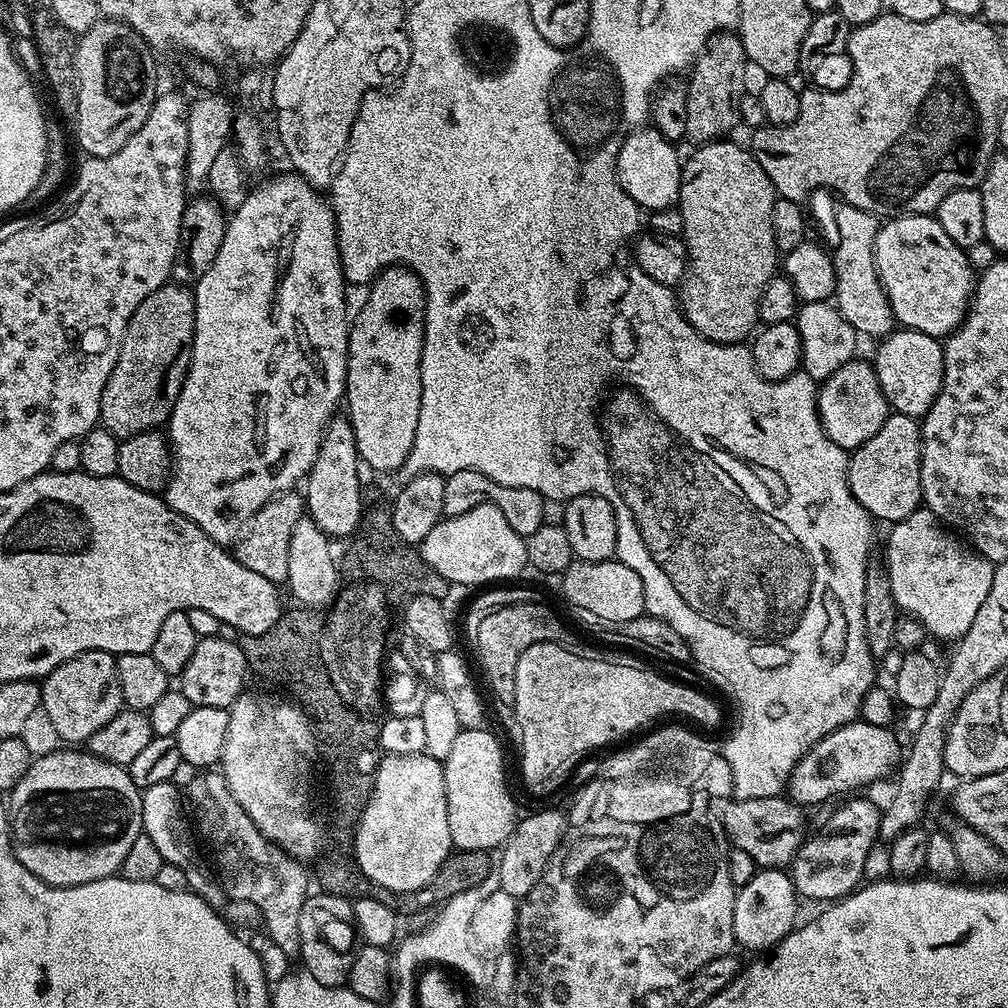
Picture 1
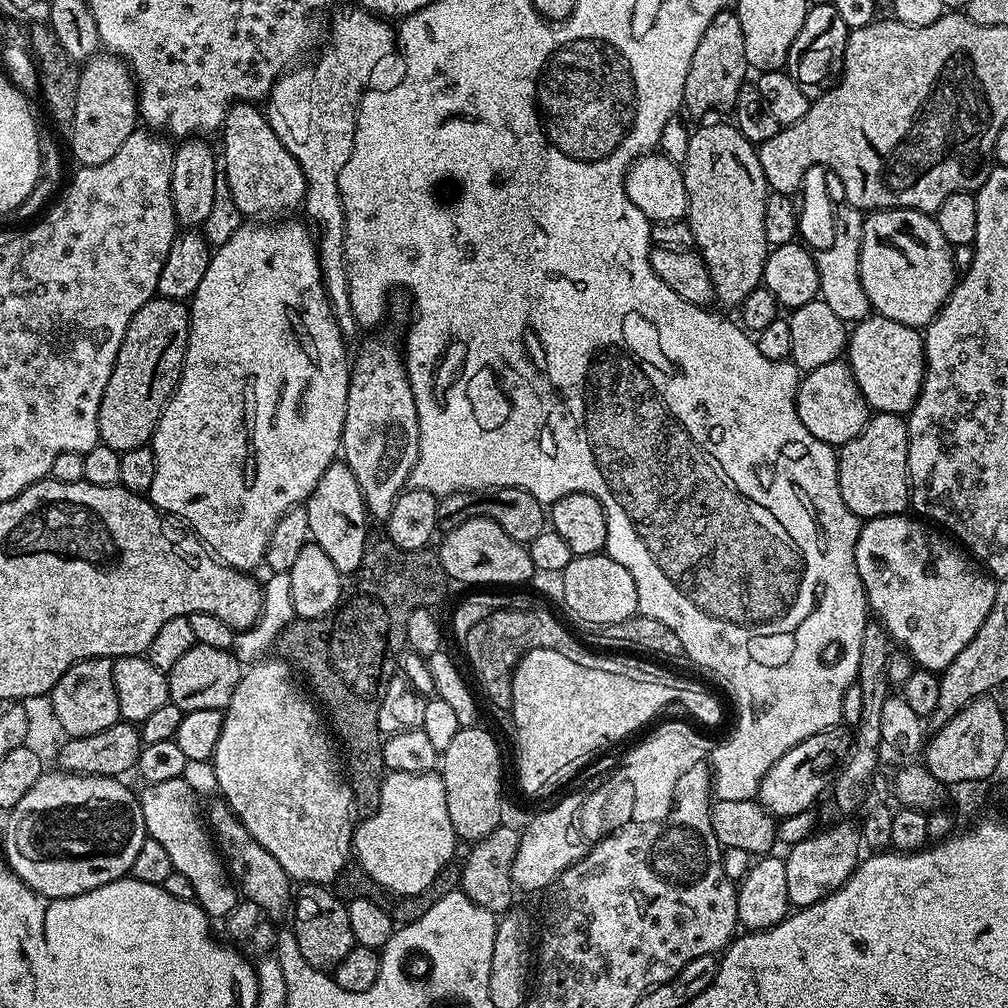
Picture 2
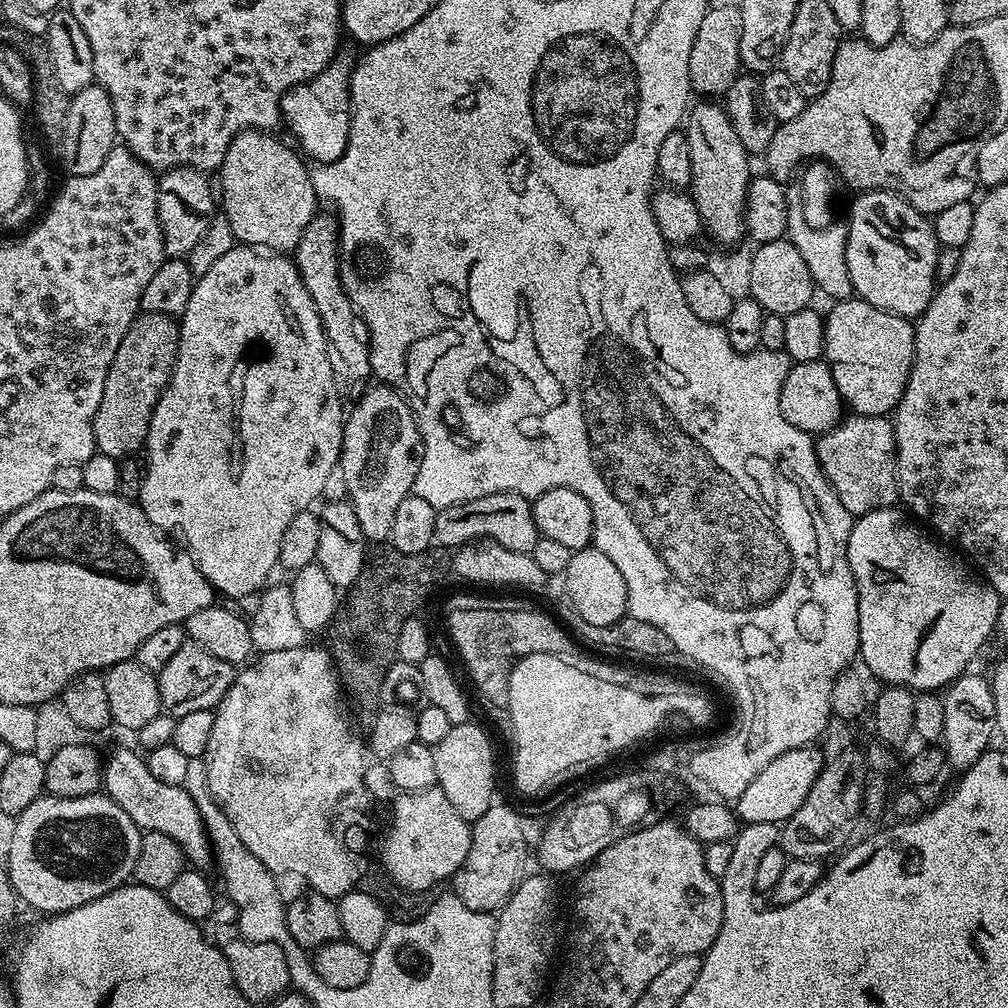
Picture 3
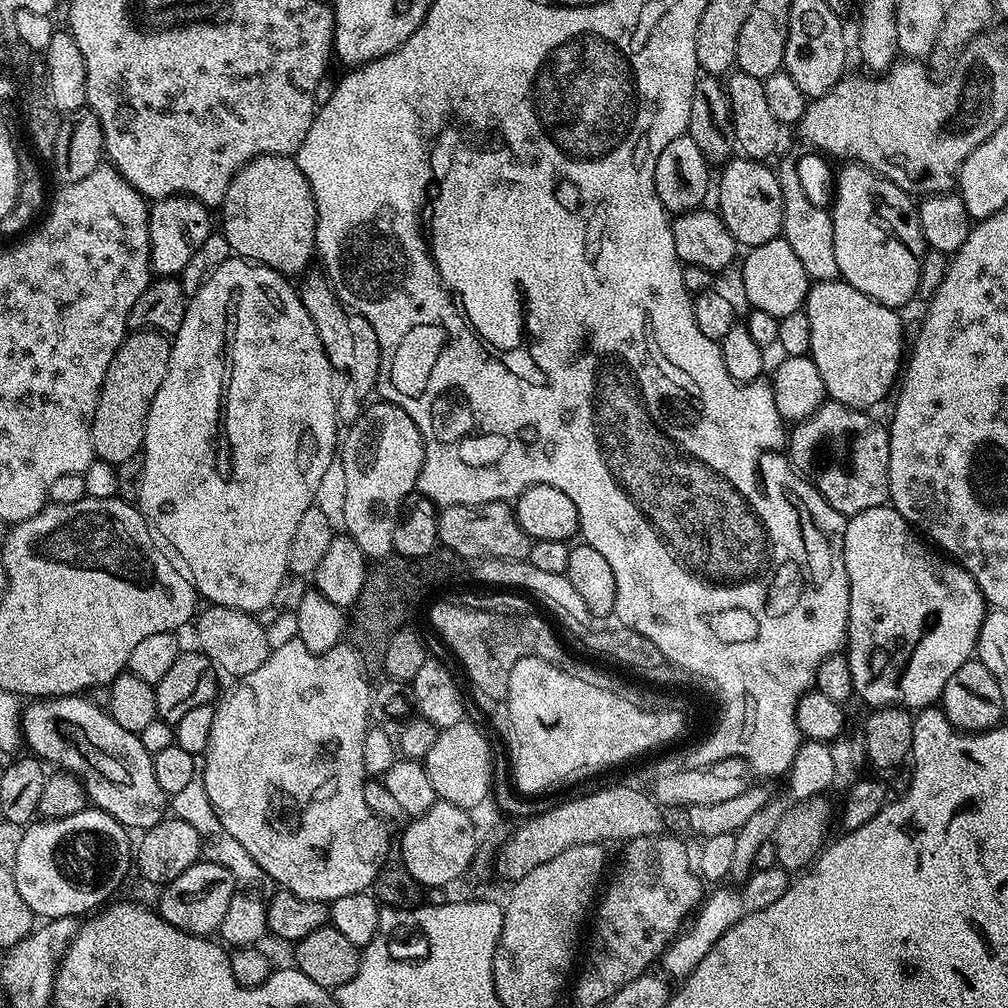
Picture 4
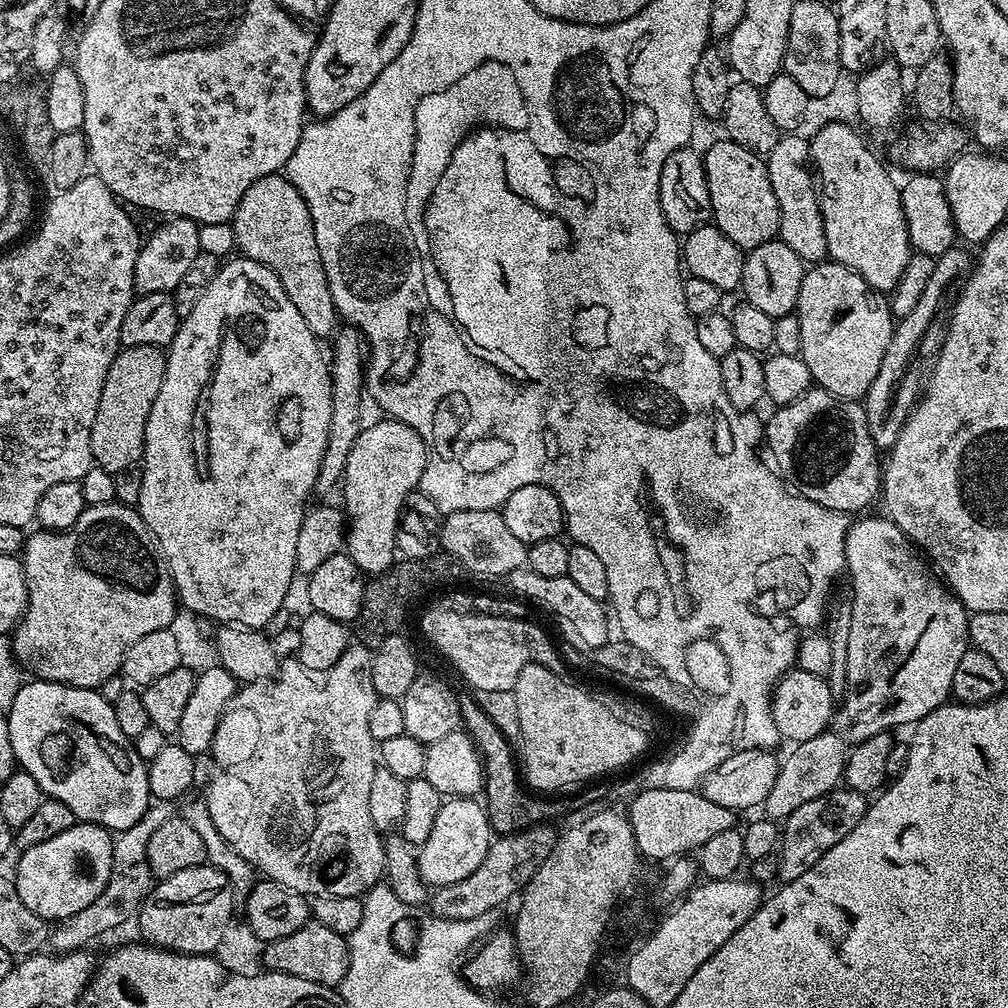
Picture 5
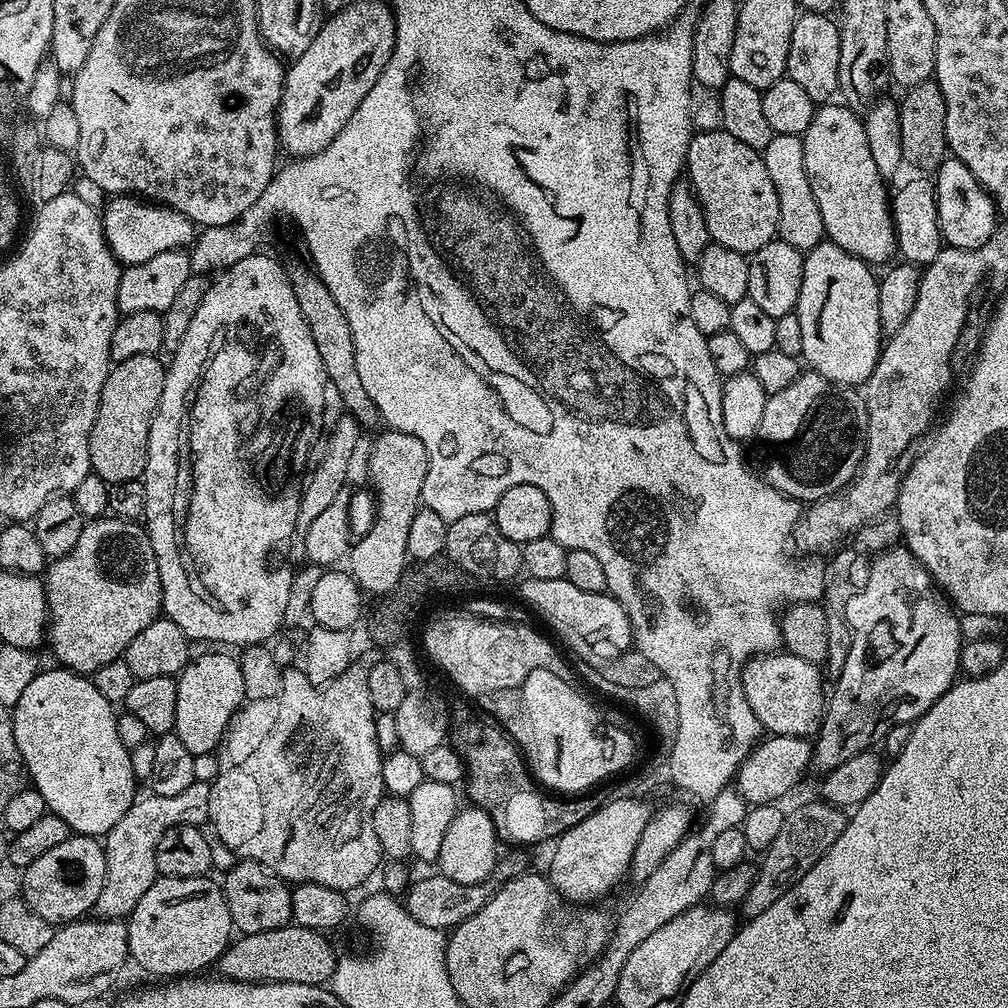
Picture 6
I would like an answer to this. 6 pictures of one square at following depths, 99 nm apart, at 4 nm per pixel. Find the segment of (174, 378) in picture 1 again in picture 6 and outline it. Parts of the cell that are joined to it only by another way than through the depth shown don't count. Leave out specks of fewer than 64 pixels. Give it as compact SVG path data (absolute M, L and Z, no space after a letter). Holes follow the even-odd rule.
M138 354L138 358L126 358L108 369L98 414L90 430L91 475L102 478L108 485L138 480L144 475L150 426L160 408L166 371L165 361L160 359L159 355Z

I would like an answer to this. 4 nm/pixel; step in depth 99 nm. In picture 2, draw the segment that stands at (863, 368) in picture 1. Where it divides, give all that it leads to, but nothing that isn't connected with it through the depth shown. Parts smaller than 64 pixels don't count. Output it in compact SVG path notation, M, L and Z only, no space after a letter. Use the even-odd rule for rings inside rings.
M844 358L803 373L800 388L796 391L796 409L798 418L802 418L802 426L806 426L814 438L833 446L842 446L858 436L870 415L866 398L862 390L858 390L852 367Z

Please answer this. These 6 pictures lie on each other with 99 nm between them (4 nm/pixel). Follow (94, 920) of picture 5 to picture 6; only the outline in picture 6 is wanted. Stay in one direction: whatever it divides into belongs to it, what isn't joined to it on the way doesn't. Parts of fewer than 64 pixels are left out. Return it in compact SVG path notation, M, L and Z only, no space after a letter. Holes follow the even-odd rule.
M198 778L186 790L166 798L151 794L141 795L118 818L118 822L103 837L104 857L106 858L106 878L102 886L102 894L98 894L94 912L102 920L124 920L138 906L142 894L150 890L156 881L156 847L158 838L166 834L168 828L179 824L203 825L210 814L211 783Z

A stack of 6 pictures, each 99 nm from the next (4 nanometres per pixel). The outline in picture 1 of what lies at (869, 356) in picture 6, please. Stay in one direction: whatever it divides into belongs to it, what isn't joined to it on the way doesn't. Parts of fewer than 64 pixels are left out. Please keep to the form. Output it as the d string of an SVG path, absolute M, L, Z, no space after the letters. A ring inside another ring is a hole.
M913 328L893 330L879 341L874 355L878 386L886 398L889 409L903 416L922 418L930 410L944 373L944 346L937 337L922 334Z

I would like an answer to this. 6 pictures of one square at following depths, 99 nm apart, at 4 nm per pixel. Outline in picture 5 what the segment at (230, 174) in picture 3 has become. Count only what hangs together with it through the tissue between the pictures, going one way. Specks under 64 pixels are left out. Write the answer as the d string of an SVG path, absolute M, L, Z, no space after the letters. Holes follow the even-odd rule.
M276 173L254 182L242 196L230 223L239 253L245 259L271 269L317 339L326 340L334 336L340 324L340 315L333 304L329 280L318 254L313 218L292 181Z

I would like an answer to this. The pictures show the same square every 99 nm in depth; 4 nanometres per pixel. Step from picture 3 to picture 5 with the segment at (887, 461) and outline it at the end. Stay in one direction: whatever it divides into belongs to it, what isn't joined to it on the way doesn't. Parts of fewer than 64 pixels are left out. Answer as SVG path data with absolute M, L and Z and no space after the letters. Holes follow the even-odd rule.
M813 386L794 402L779 405L775 411L766 420L766 444L772 447L772 456L776 459L775 467L779 475L801 496L835 512L860 514L867 509L864 507L875 496L877 499L881 495L882 456L876 453L876 440L872 437L873 429L868 423L868 415L864 413L863 403L839 400L825 388Z

